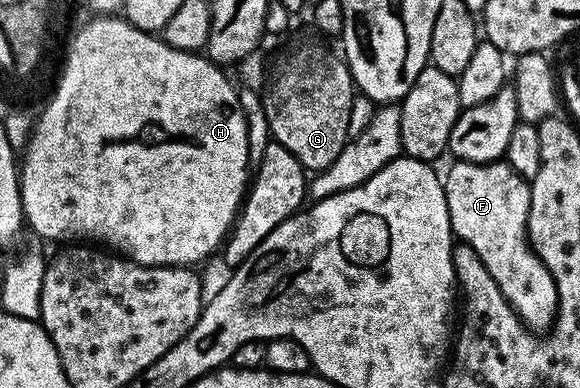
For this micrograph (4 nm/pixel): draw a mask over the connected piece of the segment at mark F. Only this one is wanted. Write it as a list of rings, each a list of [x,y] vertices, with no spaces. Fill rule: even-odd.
[[[507,162],[451,164],[448,176],[443,176],[444,196],[450,213],[452,234],[463,246],[474,249],[474,253],[486,265],[490,277],[506,297],[506,301],[516,310],[516,316],[529,331],[544,333],[556,321],[556,282],[531,247],[528,246],[528,210],[532,204],[532,188],[529,180],[523,179]]]

